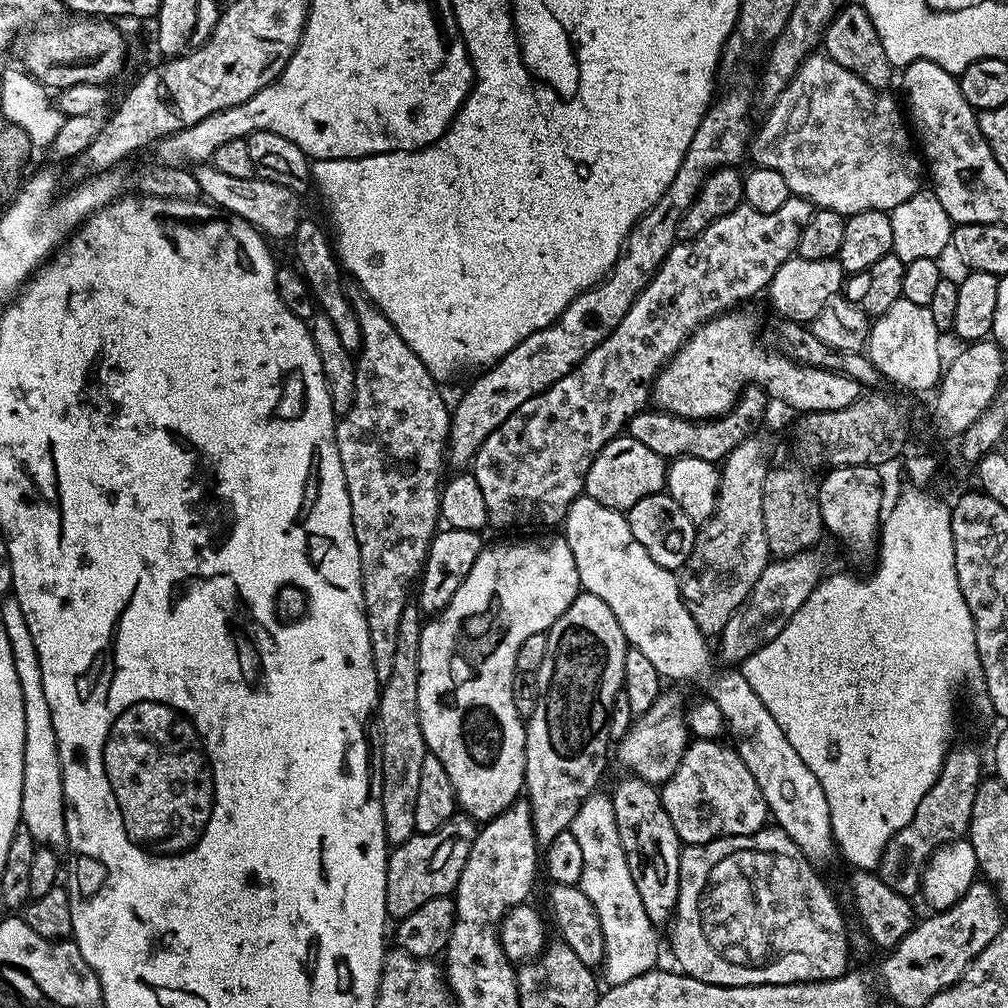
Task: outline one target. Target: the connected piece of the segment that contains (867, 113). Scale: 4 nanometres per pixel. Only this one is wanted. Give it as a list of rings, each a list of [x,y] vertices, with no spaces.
[[[826,55],[808,56],[786,90],[782,90],[778,102],[763,117],[764,125],[761,128],[759,125],[750,144],[751,159],[756,159],[753,161],[759,167],[778,170],[786,178],[792,195],[802,197],[816,208],[834,210],[845,218],[866,210],[891,213],[906,198],[921,191],[922,156],[901,105],[900,108],[896,105],[890,93],[866,86],[862,78],[850,74],[850,70]]]

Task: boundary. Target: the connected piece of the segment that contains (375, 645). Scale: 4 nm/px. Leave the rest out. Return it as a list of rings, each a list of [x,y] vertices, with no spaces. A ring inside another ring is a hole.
[[[356,295],[360,296],[351,297],[352,309],[360,320],[360,347],[355,357],[356,385],[351,410],[336,421],[336,441],[342,458],[342,474],[346,474],[354,534],[358,538],[358,554],[362,562],[362,594],[366,626],[370,630],[370,654],[376,677],[383,682],[390,678],[390,670],[394,666],[402,610],[406,610],[410,603],[410,593],[423,569],[432,538],[438,531],[450,408],[444,405],[441,385],[432,377],[430,370],[426,370],[418,354],[402,342],[402,334],[394,330],[381,312],[377,312],[367,295]]]

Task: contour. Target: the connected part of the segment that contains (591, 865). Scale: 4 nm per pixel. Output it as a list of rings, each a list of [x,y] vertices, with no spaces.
[[[597,790],[587,796],[574,814],[571,831],[582,849],[582,878],[578,885],[594,902],[598,922],[604,939],[604,963],[602,973],[609,985],[630,982],[638,974],[646,974],[657,967],[660,944],[656,941],[657,925],[650,922],[638,886],[626,866],[626,850],[622,850],[622,838],[618,838],[618,822],[614,822],[614,806],[611,795]]]

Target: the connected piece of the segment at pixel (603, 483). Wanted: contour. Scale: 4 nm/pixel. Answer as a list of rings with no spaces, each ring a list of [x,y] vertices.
[[[621,434],[606,442],[594,462],[590,462],[583,495],[594,498],[594,502],[602,502],[602,506],[610,510],[627,513],[629,508],[642,502],[642,498],[664,492],[667,483],[668,464],[665,457],[654,454],[654,450],[649,450],[642,442]]]

